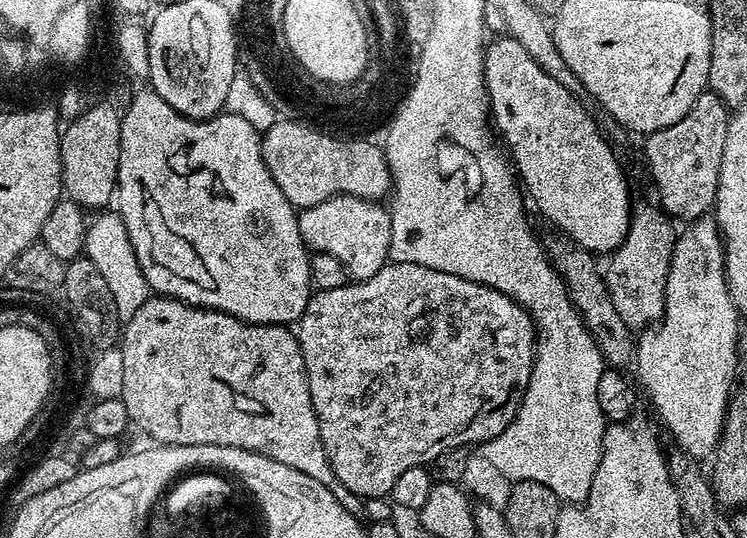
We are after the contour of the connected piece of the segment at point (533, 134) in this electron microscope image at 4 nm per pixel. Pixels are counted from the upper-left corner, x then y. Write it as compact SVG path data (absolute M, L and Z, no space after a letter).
M505 34L492 41L484 49L488 107L495 131L504 135L506 148L508 143L507 151L515 175L527 199L531 203L533 200L537 210L562 231L559 233L578 246L593 254L614 253L627 236L634 205L634 196L628 193L628 180L624 177L624 168L615 150L608 145L607 138L600 133L591 114L580 105L581 97L566 90L562 82L554 82L554 78L550 78L550 74L546 74L546 70L542 70L542 66L538 66L530 54L526 54L526 50L513 36Z

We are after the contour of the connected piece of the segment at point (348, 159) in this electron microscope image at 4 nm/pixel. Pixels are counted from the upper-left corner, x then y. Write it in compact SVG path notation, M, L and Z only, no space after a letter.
M280 118L269 129L264 130L260 137L262 158L274 178L274 182L278 182L278 190L282 190L282 194L286 194L286 198L292 205L303 210L340 195L352 195L380 202L391 193L392 175L388 169L384 149L379 143L371 144L368 140L357 138L354 143L344 145L344 143L336 143L334 134L329 134L324 130L318 132L311 127L314 126L308 122Z

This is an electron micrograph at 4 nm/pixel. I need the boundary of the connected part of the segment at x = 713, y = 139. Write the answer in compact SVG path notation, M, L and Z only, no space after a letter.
M706 90L694 102L690 114L674 126L663 128L651 133L644 144L644 156L648 159L648 168L652 171L652 180L660 191L658 204L669 217L677 221L691 222L707 217L713 211L716 202L716 191L718 190L718 174L722 166L722 146L726 146L726 130L728 129L728 118L730 109L711 90Z

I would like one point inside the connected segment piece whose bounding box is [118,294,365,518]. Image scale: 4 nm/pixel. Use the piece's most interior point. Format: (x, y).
(192, 376)

